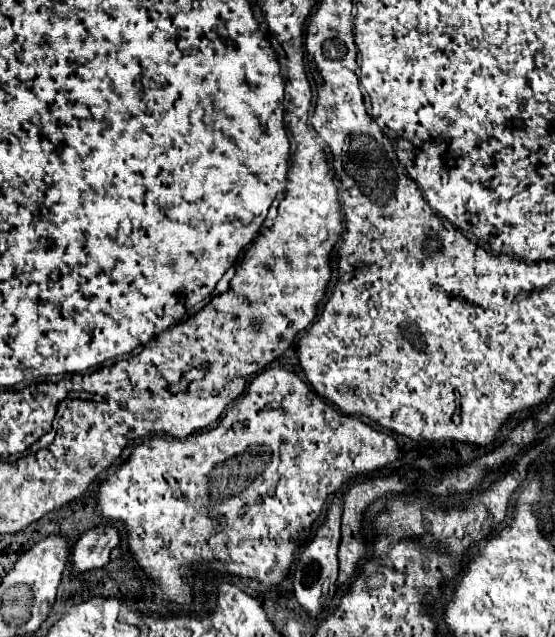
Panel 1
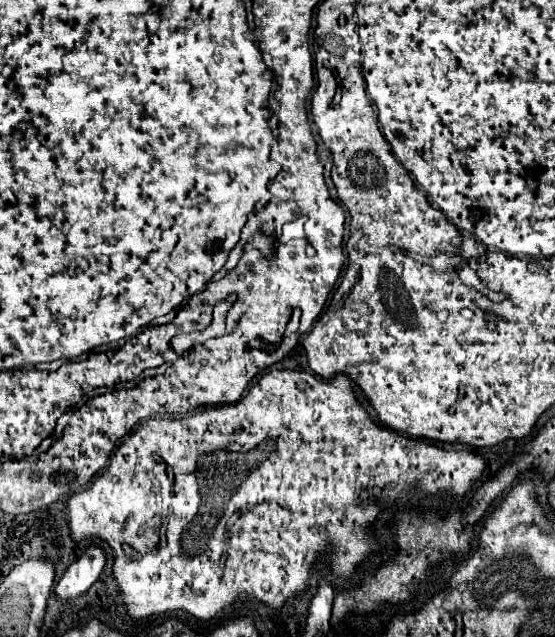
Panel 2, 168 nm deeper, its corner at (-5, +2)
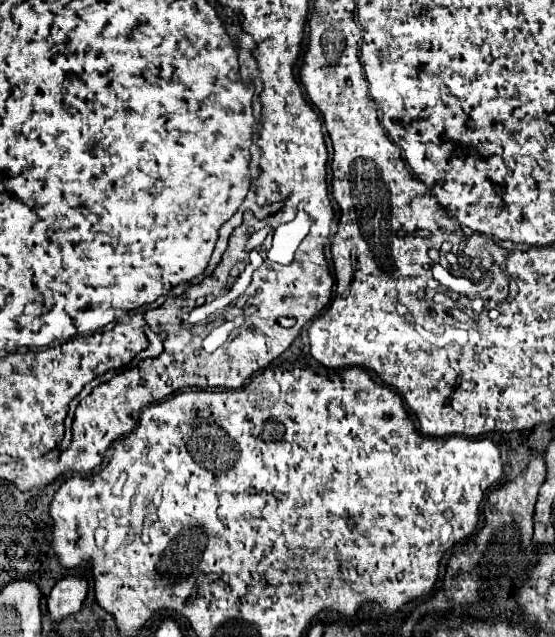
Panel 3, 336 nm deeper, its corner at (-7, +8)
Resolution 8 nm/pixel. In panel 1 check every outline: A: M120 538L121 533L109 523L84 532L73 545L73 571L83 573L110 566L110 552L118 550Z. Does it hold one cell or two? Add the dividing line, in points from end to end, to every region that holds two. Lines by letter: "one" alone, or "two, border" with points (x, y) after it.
A: one

